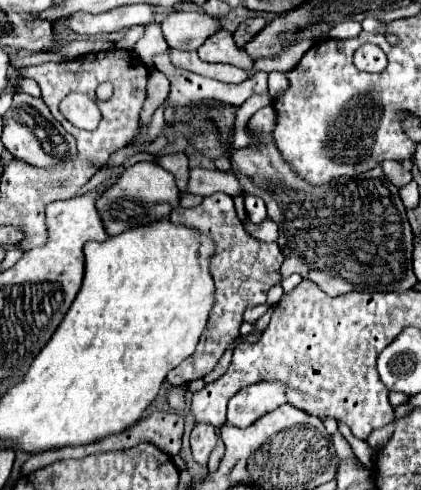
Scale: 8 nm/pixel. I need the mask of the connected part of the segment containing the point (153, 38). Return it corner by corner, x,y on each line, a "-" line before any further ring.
150,23
146,27
146,33
142,35
142,39
136,43
134,51
144,59
146,65
150,65
155,69
153,58
156,54
168,50
168,44
164,39
162,31
156,23

